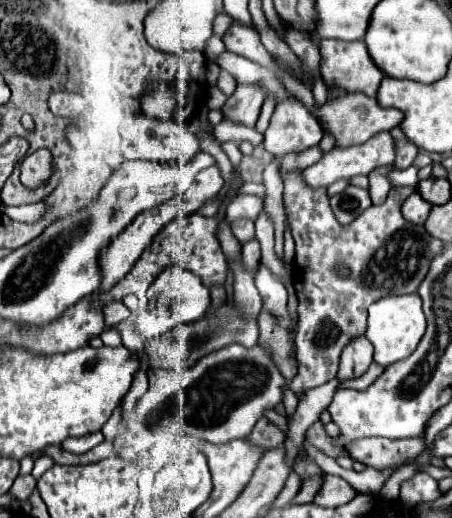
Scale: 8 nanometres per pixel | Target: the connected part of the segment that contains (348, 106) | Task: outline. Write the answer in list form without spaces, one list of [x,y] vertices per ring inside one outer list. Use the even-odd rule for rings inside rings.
[[[281,78],[283,84],[287,88],[293,90],[293,94],[307,106],[307,110],[317,118],[317,122],[321,124],[321,128],[331,134],[335,138],[335,146],[337,148],[349,148],[349,146],[357,146],[357,144],[365,144],[369,138],[373,138],[379,132],[391,130],[395,126],[399,126],[399,122],[403,120],[403,116],[399,114],[399,110],[383,110],[375,98],[363,98],[363,94],[347,94],[347,98],[335,98],[335,100],[327,100],[323,106],[315,104],[315,98],[311,94],[311,90],[303,84],[299,84],[293,78]]]

